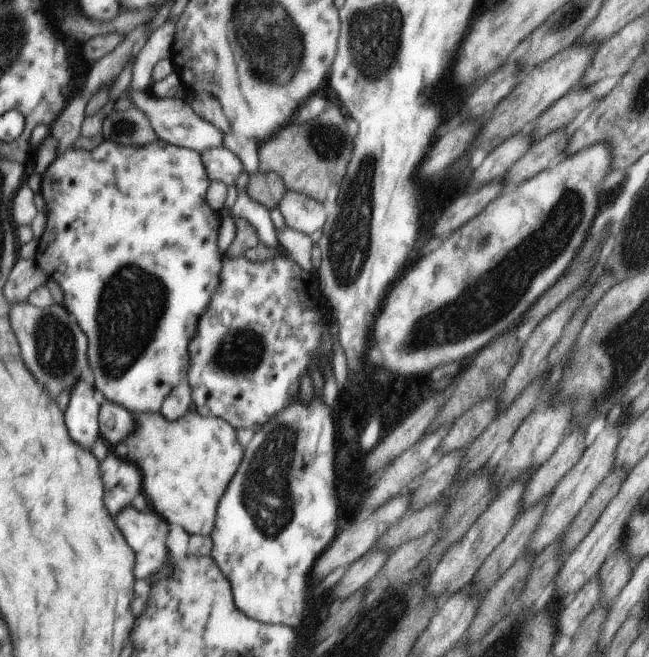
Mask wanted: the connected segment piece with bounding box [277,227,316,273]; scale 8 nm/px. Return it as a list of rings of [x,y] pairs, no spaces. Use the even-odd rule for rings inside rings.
[[[284,227],[277,232],[277,239],[283,248],[288,250],[288,256],[295,260],[305,271],[315,273],[316,269],[310,260],[313,242],[310,235],[298,232],[290,227]]]

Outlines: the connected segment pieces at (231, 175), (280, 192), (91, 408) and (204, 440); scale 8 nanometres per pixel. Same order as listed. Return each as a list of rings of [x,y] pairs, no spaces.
[[[228,145],[206,149],[203,154],[208,174],[213,182],[222,181],[232,186],[244,172],[244,161]]]
[[[260,170],[251,176],[248,192],[252,198],[268,210],[276,208],[287,191],[279,174],[262,173]]]
[[[84,378],[78,381],[71,396],[68,408],[68,426],[72,436],[84,448],[94,448],[102,439],[101,431],[101,403],[96,400],[96,385],[93,378]]]
[[[189,410],[186,416],[171,421],[163,411],[136,414],[138,430],[127,440],[130,460],[136,460],[144,470],[146,494],[151,504],[170,524],[184,526],[192,534],[212,536],[217,525],[221,502],[227,494],[236,473],[243,464],[246,448],[239,437],[239,430],[225,418],[204,416],[200,411]]]

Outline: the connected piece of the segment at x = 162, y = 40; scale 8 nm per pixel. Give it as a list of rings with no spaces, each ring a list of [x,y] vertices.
[[[164,23],[148,39],[146,46],[138,55],[134,64],[133,82],[138,90],[150,90],[154,86],[154,70],[164,58],[172,59],[176,42],[176,24]]]

